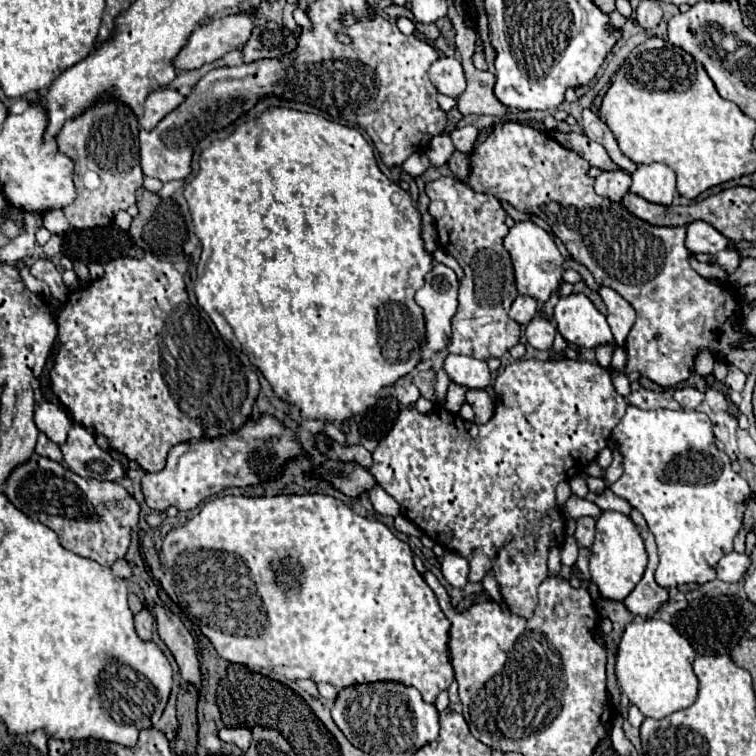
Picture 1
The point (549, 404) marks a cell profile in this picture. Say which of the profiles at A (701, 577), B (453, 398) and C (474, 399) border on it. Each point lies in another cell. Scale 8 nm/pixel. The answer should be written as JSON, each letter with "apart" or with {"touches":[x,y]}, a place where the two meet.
{"A":{"touches":[618,422]},"B":{"touches":[450,411]},"C":{"touches":[490,416]}}

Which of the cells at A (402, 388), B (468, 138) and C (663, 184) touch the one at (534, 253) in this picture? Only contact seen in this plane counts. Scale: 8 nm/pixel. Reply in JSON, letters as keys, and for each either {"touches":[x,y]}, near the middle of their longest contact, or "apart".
{"A":"apart","B":"apart","C":"apart"}

